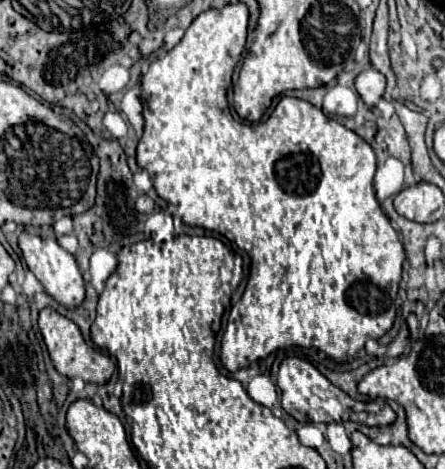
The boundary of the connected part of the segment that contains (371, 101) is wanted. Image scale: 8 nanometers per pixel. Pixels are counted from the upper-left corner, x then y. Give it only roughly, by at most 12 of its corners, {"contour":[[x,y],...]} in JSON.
{"contour":[[365,69],[355,89],[371,109],[383,97],[385,75]]}

